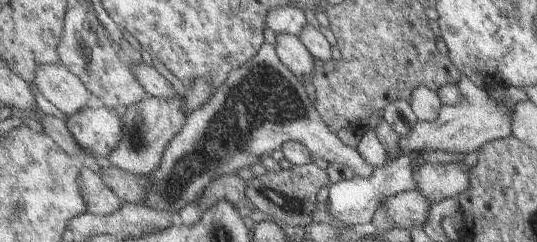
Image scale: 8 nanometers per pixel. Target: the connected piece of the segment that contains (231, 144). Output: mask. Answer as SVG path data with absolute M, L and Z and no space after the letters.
M269 44L263 45L263 50L255 53L253 58L231 70L227 80L218 88L215 96L199 110L187 115L187 124L183 130L165 146L161 164L155 172L143 175L141 180L154 181L155 186L149 192L146 205L152 209L178 212L185 201L179 196L179 184L184 182L199 182L199 178L207 178L207 182L215 182L221 174L237 173L239 169L257 163L257 158L265 152L271 152L285 141L295 141L302 144L314 157L323 158L329 166L347 167L357 177L368 177L373 169L359 157L356 148L347 148L341 144L340 138L323 122L322 117L309 100L302 82L297 78L278 57L278 48Z

